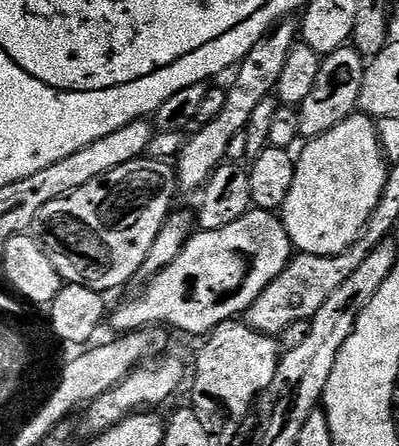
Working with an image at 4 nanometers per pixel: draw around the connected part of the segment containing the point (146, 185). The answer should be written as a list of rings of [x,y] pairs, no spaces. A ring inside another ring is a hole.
[[[147,156],[135,158],[133,162],[122,164],[108,174],[90,180],[90,184],[82,184],[82,188],[69,190],[66,197],[46,204],[38,219],[38,241],[47,251],[64,284],[85,286],[101,292],[116,290],[139,275],[162,224],[173,213],[172,201],[176,194],[178,174],[171,161]]]

